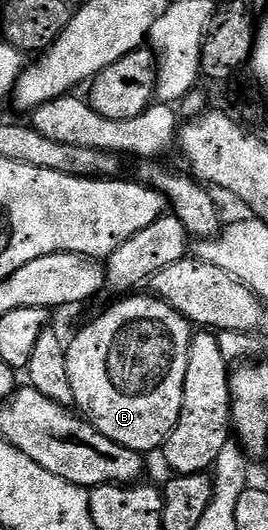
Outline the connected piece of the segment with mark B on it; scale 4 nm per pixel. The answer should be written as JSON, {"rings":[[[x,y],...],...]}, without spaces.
{"rings":[[[145,292],[136,293],[134,296],[125,296],[114,304],[110,310],[105,310],[94,322],[89,322],[73,339],[68,339],[65,355],[67,356],[67,376],[71,376],[71,394],[76,409],[87,419],[93,427],[107,440],[115,440],[123,448],[131,448],[142,456],[149,456],[152,450],[160,451],[165,442],[169,439],[169,434],[175,428],[175,424],[181,415],[183,408],[183,392],[185,391],[185,381],[187,380],[187,364],[189,363],[189,341],[193,339],[194,331],[191,324],[179,312],[175,312],[173,306],[161,301],[156,296],[150,296]]]}

